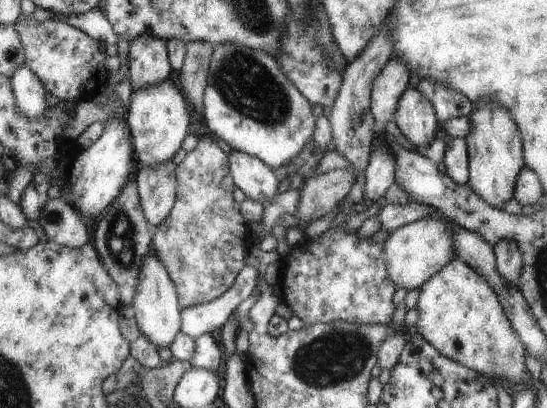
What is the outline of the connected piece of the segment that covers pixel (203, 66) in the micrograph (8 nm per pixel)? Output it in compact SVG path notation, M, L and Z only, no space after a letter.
M188 41L185 44L186 55L182 69L178 72L181 88L186 93L186 99L194 105L195 111L204 111L204 89L208 81L210 59L214 53L213 44L208 41Z

